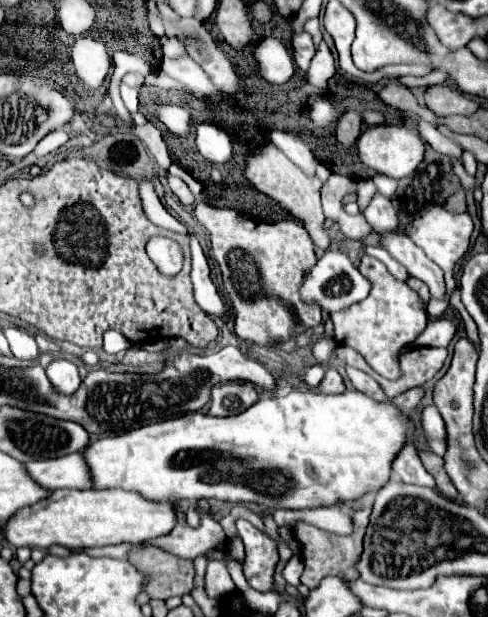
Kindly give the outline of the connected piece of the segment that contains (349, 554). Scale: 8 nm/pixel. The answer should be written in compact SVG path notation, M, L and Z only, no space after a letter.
M365 504L361 510L351 512L355 530L349 536L337 536L337 534L331 534L327 530L321 530L321 528L315 528L315 526L309 526L309 524L303 524L303 522L299 522L295 526L295 538L301 542L303 564L305 564L301 584L305 584L309 590L313 590L313 588L319 586L319 582L325 576L339 576L339 578L349 580L349 582L359 578L357 562L359 562L359 556L363 552L363 536L365 536L365 528L369 524L369 514L371 514L369 504Z

